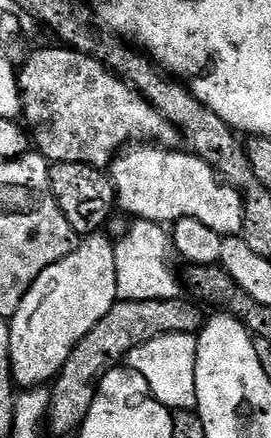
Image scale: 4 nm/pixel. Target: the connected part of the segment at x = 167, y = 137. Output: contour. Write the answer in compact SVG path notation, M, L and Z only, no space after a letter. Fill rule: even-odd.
M65 44L38 50L27 57L18 70L18 87L22 93L24 122L32 135L33 145L51 164L88 164L109 167L120 151L131 144L157 144L167 148L183 145L176 127L125 78L118 77L105 61L89 58L89 53Z

